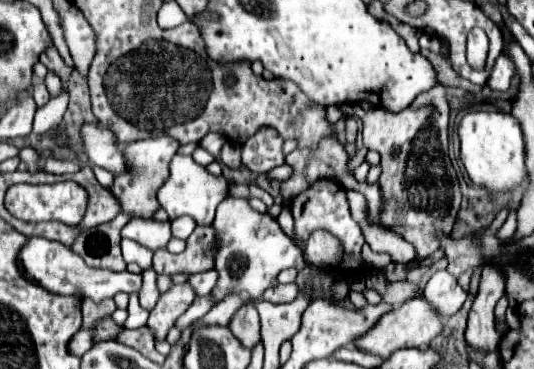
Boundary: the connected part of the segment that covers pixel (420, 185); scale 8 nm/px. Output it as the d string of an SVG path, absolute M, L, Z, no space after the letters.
M435 86L433 90L417 96L417 100L399 114L387 114L379 108L361 108L361 104L339 106L343 116L355 116L363 120L363 144L367 150L377 150L381 154L381 176L379 186L385 194L385 206L381 220L391 226L399 236L415 246L415 258L411 264L387 264L383 274L387 280L405 280L409 268L435 250L439 250L439 232L451 234L461 206L459 176L449 158L447 128L449 128L449 106L445 100L445 86Z

